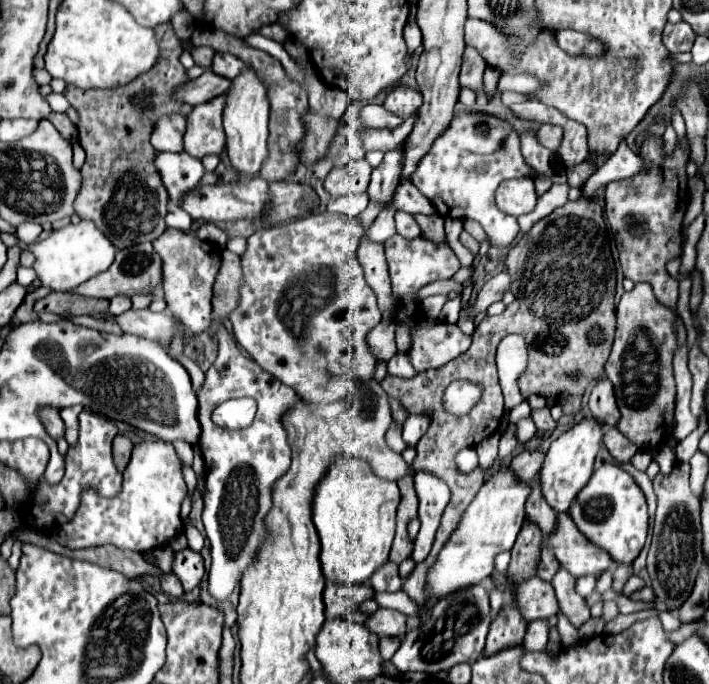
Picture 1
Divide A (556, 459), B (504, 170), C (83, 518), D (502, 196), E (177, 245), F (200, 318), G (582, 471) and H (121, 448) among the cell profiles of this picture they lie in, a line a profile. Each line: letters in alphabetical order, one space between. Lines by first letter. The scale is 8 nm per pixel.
A G
B
C
D
E F
H

